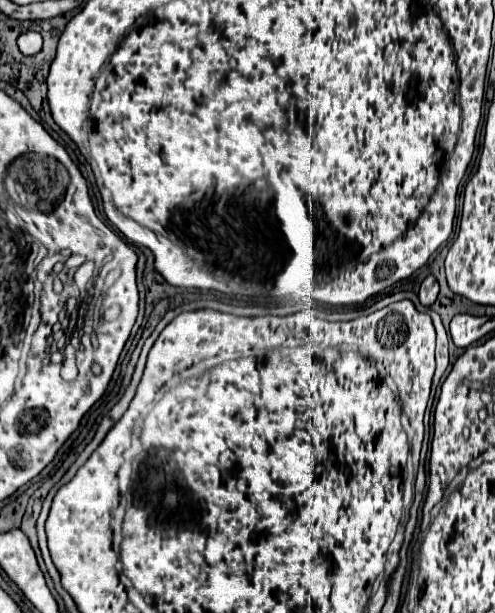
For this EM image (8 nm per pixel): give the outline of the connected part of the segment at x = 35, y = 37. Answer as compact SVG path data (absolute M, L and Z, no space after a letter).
M36 31L22 33L18 37L18 47L20 47L20 51L24 55L36 55L42 49L42 37L40 37L40 33L36 33Z

